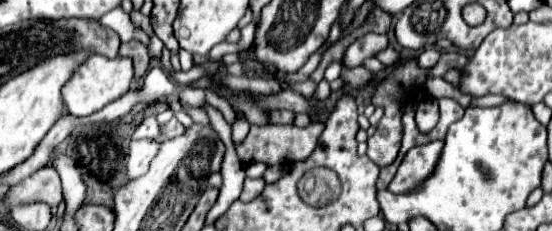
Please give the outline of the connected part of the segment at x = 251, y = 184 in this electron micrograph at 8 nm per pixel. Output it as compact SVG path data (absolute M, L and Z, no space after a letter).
M247 178L245 184L243 184L243 192L241 192L239 200L241 202L251 202L263 192L263 188L265 188L265 180L251 180L251 178Z

